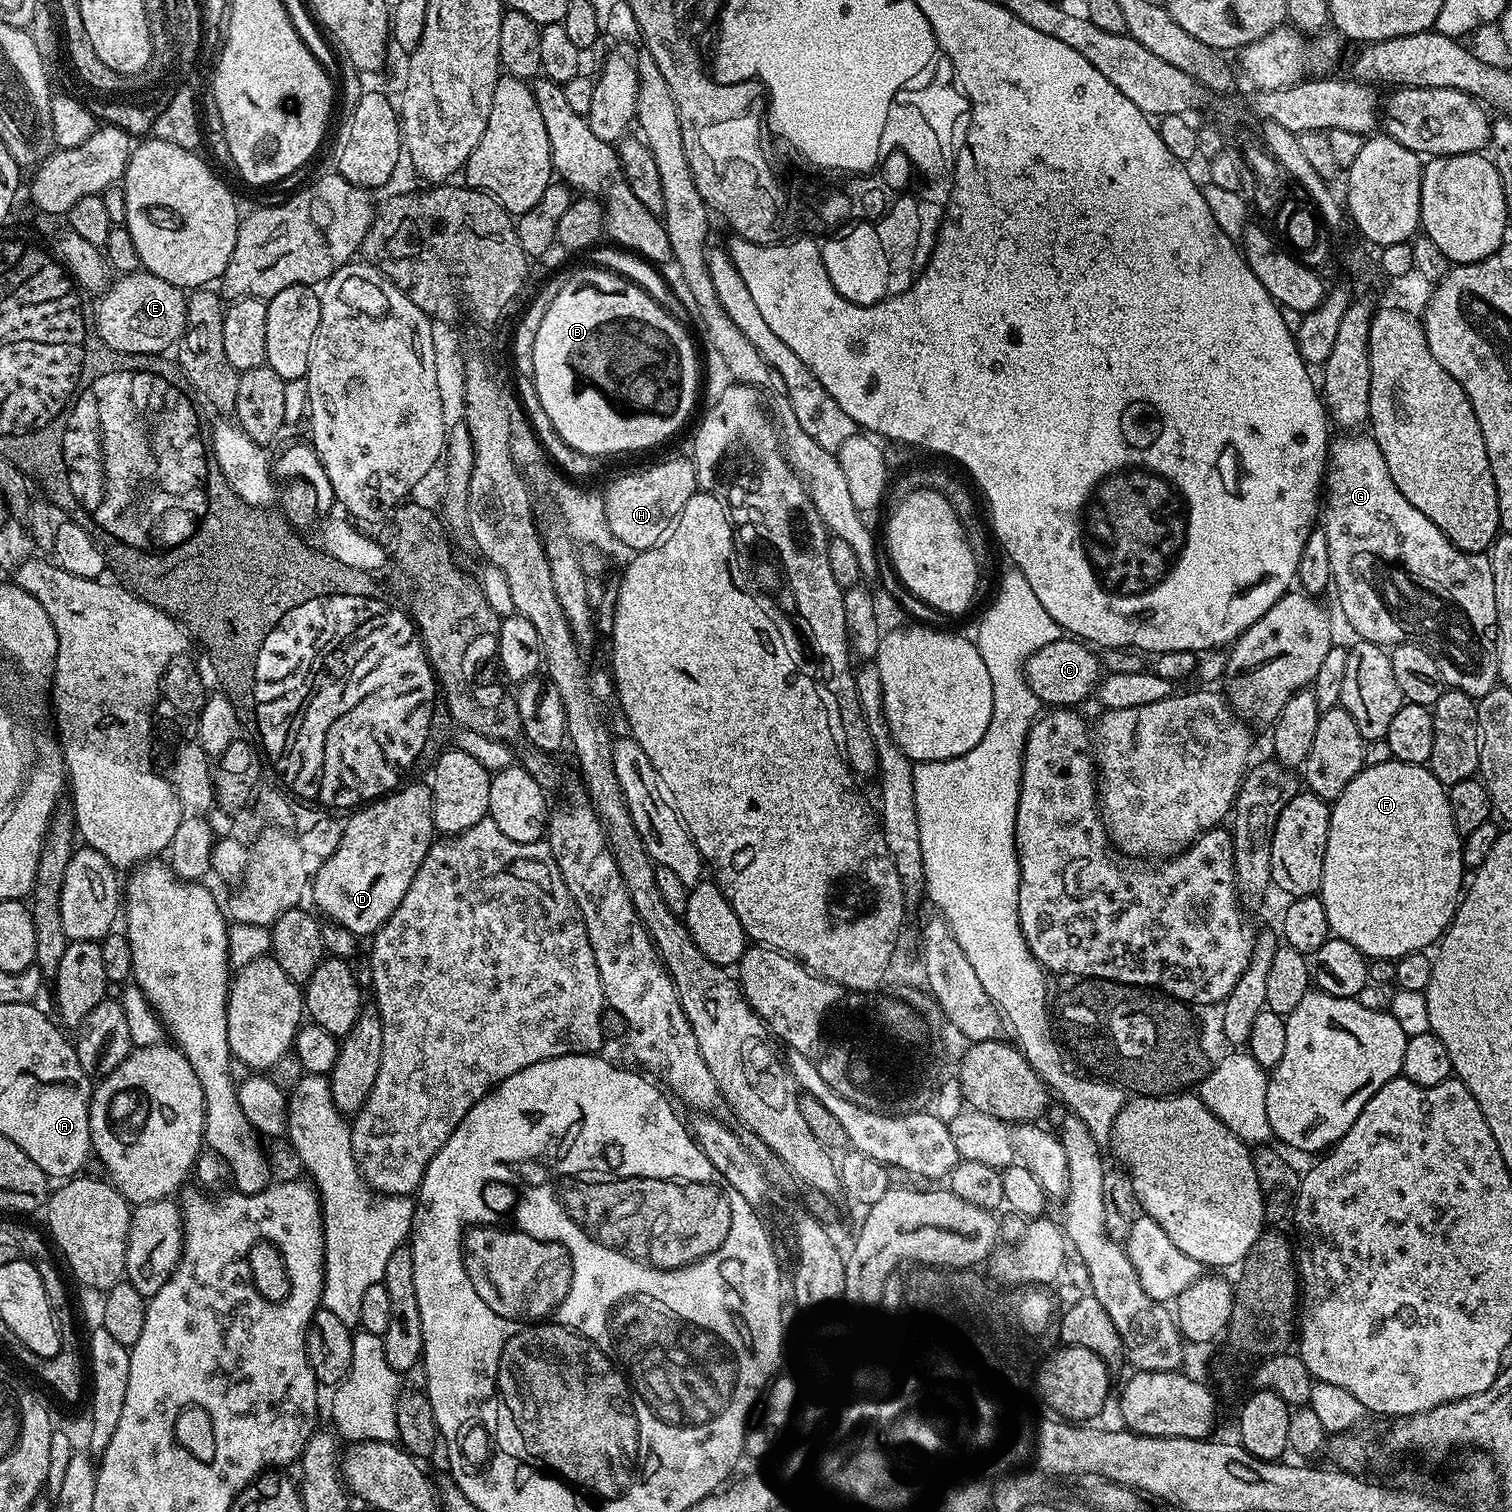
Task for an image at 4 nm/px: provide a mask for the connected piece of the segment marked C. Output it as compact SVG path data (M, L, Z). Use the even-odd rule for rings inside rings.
M1061 638L1042 646L1024 665L1024 674L1034 694L1044 706L1080 706L1084 699L1095 693L1102 679L1102 660L1079 638Z

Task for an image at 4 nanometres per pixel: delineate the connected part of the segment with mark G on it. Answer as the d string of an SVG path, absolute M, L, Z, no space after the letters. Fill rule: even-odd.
M1340 434L1328 446L1328 462L1322 485L1322 527L1326 534L1326 543L1330 546L1330 570L1332 584L1342 586L1348 580L1346 558L1348 552L1376 552L1382 556L1400 558L1400 566L1412 572L1420 583L1419 591L1429 597L1437 596L1456 608L1428 608L1423 616L1426 643L1424 649L1438 662L1438 670L1442 674L1445 685L1449 689L1465 692L1468 696L1479 698L1494 686L1494 601L1492 598L1492 561L1482 552L1463 552L1458 550L1422 514L1406 502L1402 490L1394 486L1394 478L1390 478L1390 466L1386 466L1386 458L1382 458L1382 450L1378 450L1376 441L1371 435Z

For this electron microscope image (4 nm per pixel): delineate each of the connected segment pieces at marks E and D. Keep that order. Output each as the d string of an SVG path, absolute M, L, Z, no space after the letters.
M141 270L117 275L99 293L97 300L100 301L94 311L94 331L111 350L126 354L164 354L179 341L187 325L185 289L166 282L166 278L158 278L152 272Z
M427 783L408 784L389 791L379 800L357 807L349 820L343 821L341 844L329 856L323 857L320 869L315 869L310 880L310 900L316 903L315 911L333 924L341 924L358 938L371 938L388 921L390 914L398 910L418 866L426 858L434 843L432 822L432 789Z

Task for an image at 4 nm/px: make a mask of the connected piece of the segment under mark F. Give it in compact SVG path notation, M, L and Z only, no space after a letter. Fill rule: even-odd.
M1387 760L1382 766L1366 766L1342 790L1338 799L1330 804L1330 826L1326 838L1326 858L1322 866L1322 882L1318 893L1322 906L1326 910L1326 918L1331 935L1338 940L1350 942L1350 946L1358 946L1358 950L1365 956L1376 960L1395 962L1400 957L1411 952L1422 952L1432 947L1448 931L1448 926L1456 916L1456 909L1460 907L1462 889L1466 884L1466 869L1464 866L1464 846L1462 834L1454 826L1454 814L1450 810L1448 788L1442 783L1431 768L1422 764L1411 764L1401 760Z

